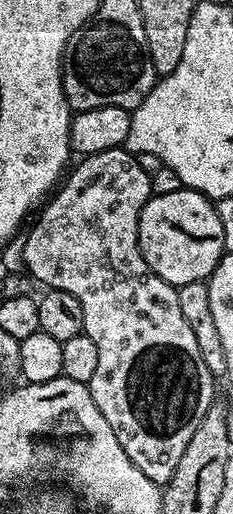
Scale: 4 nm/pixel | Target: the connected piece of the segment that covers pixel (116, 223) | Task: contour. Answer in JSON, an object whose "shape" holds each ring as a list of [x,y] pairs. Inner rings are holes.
{"shape":[[[124,147],[91,154],[84,157],[80,163],[81,165],[74,172],[72,169],[64,177],[63,183],[56,189],[55,194],[48,197],[47,203],[40,209],[41,217],[37,221],[36,219],[32,221],[33,229],[30,230],[29,237],[24,237],[23,240],[25,270],[38,285],[45,284],[41,286],[46,289],[67,290],[67,294],[75,294],[75,298],[79,298],[79,306],[83,306],[83,326],[85,327],[83,335],[91,338],[91,342],[95,342],[95,346],[99,349],[99,363],[88,385],[91,398],[95,398],[95,406],[99,406],[99,414],[107,418],[107,426],[115,430],[115,438],[119,438],[119,446],[123,446],[127,458],[131,458],[131,462],[135,462],[135,466],[139,466],[139,470],[143,470],[143,474],[147,474],[151,482],[163,486],[171,478],[171,474],[175,474],[175,466],[179,466],[179,458],[183,458],[183,450],[187,450],[187,442],[191,442],[191,434],[199,430],[199,422],[203,422],[203,414],[207,414],[207,410],[215,402],[215,396],[213,396],[215,377],[211,374],[211,370],[207,370],[207,365],[199,355],[199,345],[195,343],[191,326],[187,326],[187,321],[183,318],[177,288],[168,284],[163,278],[159,278],[159,274],[155,274],[151,266],[147,266],[141,253],[139,214],[153,195],[151,177],[144,173],[142,166],[139,166],[136,155],[125,151]]]}

